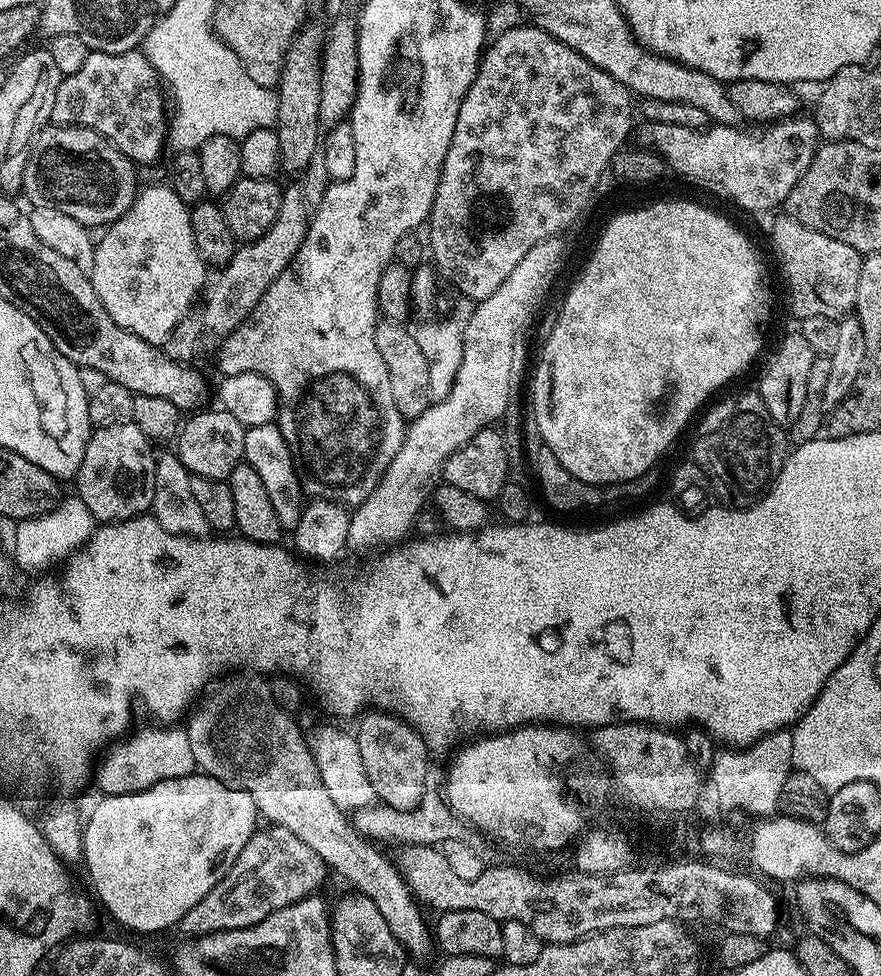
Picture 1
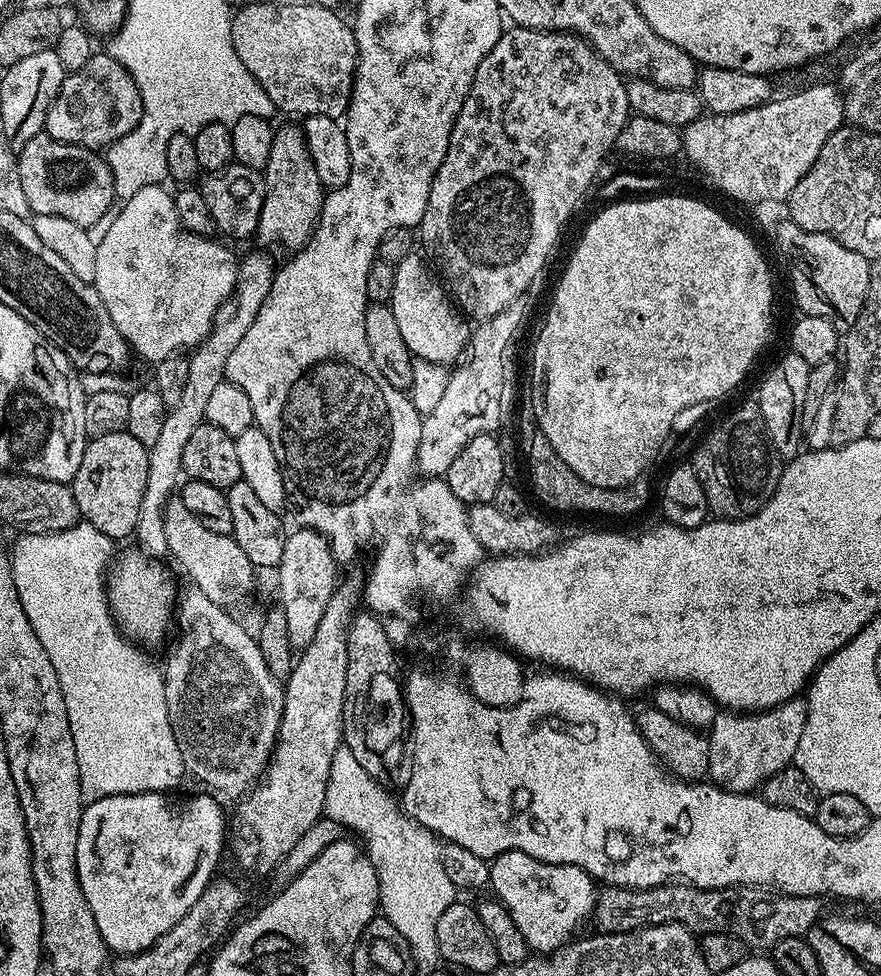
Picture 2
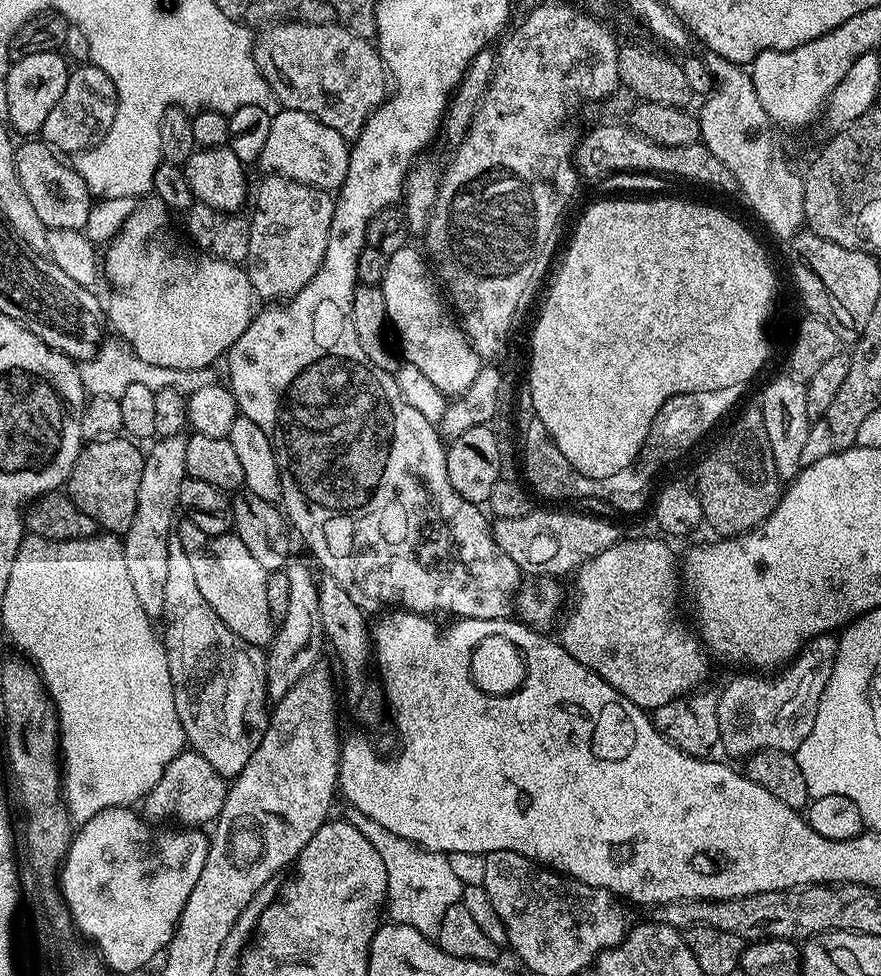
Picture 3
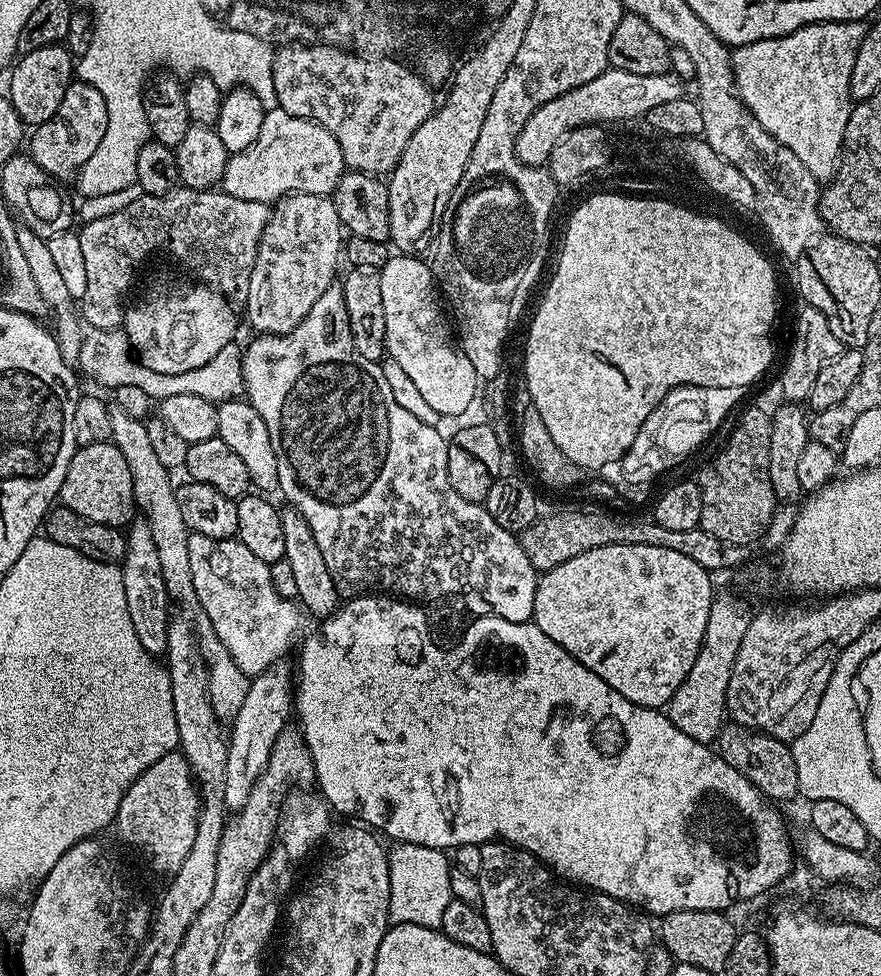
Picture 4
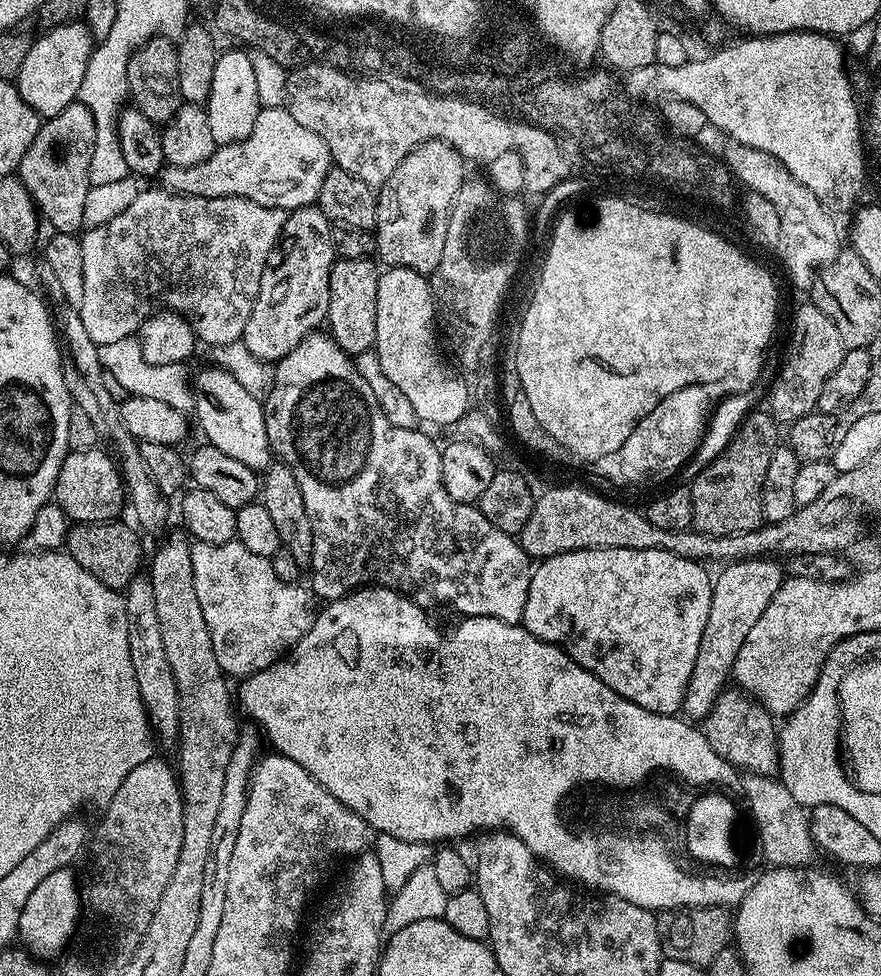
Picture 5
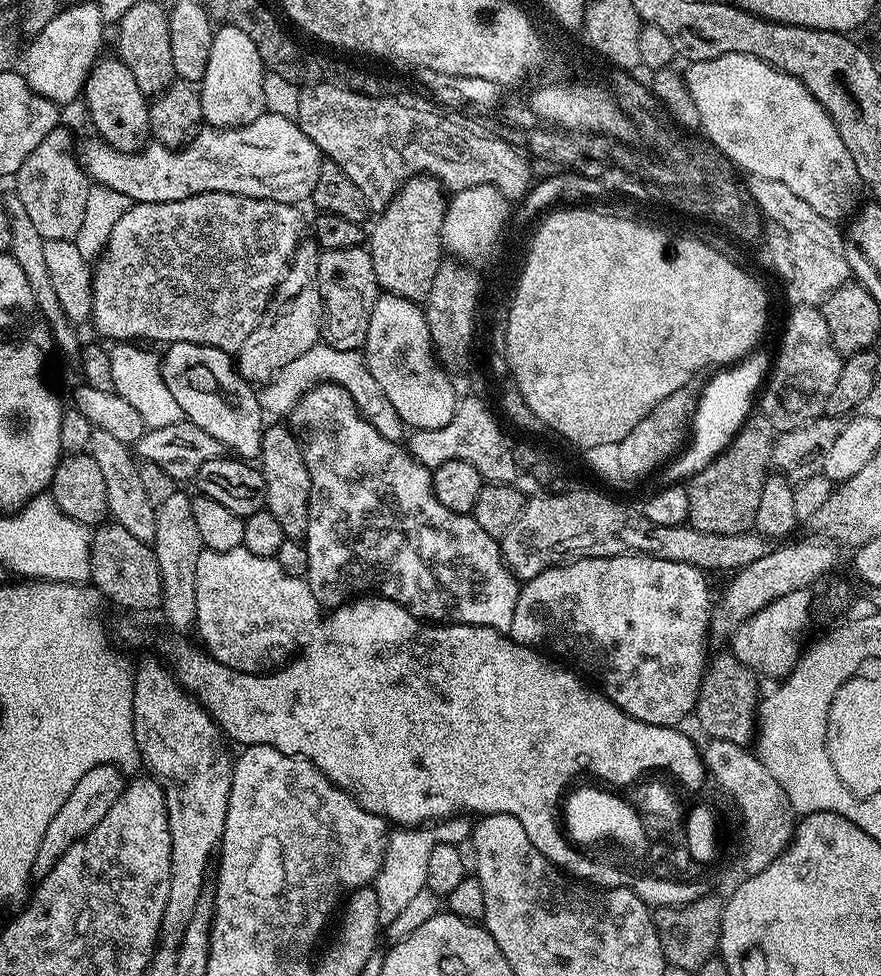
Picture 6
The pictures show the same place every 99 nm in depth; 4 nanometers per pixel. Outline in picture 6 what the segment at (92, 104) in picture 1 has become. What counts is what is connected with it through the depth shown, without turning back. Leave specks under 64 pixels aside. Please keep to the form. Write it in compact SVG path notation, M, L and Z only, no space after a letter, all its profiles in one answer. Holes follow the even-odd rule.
M61 126L50 130L36 149L22 162L14 177L14 195L22 202L31 224L46 240L75 240L86 214L90 181L81 161L72 153L72 136Z

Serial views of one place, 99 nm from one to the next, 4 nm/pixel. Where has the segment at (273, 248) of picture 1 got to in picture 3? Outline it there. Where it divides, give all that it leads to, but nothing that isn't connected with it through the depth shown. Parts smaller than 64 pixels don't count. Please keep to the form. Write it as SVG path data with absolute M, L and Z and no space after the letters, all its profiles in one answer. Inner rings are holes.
M181 434L178 436L161 436L152 445L152 449L147 449L144 465L142 466L142 482L138 482L138 506L134 510L134 522L130 522L130 530L126 530L122 533L122 539L124 541L124 553L126 554L126 571L130 573L130 583L132 583L133 589L138 597L138 603L142 605L142 610L146 610L146 614L153 618L163 617L164 607L166 606L166 573L167 573L167 559L168 547L170 542L174 539L174 525L178 520L178 509L180 507L180 491L182 490L182 482L188 476L186 470L186 442L188 436Z

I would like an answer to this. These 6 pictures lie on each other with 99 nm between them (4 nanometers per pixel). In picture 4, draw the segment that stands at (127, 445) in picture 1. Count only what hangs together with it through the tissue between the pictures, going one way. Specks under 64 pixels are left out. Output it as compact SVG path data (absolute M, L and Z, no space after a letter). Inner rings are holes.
M111 442L77 448L70 458L70 466L66 466L66 478L62 478L58 500L63 507L74 510L74 514L90 518L90 522L102 522L119 529L131 525L138 509L134 498L134 482L130 478L130 466L126 464L126 458L122 458L122 450L118 450L118 446Z

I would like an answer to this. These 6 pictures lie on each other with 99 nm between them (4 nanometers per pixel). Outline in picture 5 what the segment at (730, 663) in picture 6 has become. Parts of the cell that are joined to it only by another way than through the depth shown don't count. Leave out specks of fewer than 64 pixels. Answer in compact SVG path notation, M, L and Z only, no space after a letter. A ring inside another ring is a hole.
M721 692L718 702L714 702L714 710L710 710L710 714L702 721L702 731L716 753L741 773L770 777L779 773L780 738L777 721L747 692Z

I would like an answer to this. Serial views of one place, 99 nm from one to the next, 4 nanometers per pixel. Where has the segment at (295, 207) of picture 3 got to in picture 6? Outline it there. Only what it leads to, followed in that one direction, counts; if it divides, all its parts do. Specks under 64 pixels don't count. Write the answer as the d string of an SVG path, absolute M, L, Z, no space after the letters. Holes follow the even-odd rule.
M301 242L297 246L288 265L288 271L284 273L276 293L268 303L268 311L258 322L254 334L250 334L246 342L242 342L235 362L241 378L249 384L267 384L278 374L278 370L282 370L282 366L294 362L298 354L306 354L306 350L310 350L310 346L314 346L321 339L324 303L316 281L320 253L321 249L312 242Z

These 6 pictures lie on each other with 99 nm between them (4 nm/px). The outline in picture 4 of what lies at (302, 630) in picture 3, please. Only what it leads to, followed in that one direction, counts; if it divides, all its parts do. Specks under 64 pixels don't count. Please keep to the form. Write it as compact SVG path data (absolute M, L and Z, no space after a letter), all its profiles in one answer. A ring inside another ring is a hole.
M281 658L275 660L266 670L262 670L262 674L251 677L248 689L246 690L246 698L242 702L242 706L238 706L238 714L231 717L230 731L228 732L228 757L226 758L226 778L224 779L224 807L229 813L235 814L241 812L246 806L246 802L250 798L250 792L254 790L254 786L258 782L258 778L266 770L266 762L270 762L270 752L274 750L274 742L278 742L278 734L282 734L282 730L289 727L290 717L294 712L294 668L290 663L287 664L287 659Z

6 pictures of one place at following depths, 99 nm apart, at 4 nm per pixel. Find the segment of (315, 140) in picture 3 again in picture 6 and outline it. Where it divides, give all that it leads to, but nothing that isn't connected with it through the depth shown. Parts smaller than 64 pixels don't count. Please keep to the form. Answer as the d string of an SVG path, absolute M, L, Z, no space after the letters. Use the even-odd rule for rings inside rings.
M267 110L241 128L201 127L179 148L152 142L138 152L119 152L109 144L95 143L85 146L84 156L82 152L82 167L89 181L126 194L138 204L178 202L207 192L225 192L299 205L300 200L311 197L322 163L318 146L306 138L295 120Z

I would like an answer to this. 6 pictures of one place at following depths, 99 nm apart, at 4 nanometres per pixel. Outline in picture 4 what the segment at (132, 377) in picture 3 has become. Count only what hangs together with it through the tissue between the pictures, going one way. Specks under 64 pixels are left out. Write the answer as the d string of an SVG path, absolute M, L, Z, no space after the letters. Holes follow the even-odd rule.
M93 328L82 342L78 368L94 383L109 390L133 385L157 401L170 398L174 394L198 394L198 398L223 402L237 399L244 391L242 348L238 345L239 343L233 342L222 346L222 350L218 350L218 354L214 354L214 358L210 358L206 366L198 366L198 370L186 370L186 374L158 374L158 370L150 370L150 366L137 358L128 336L120 328Z

